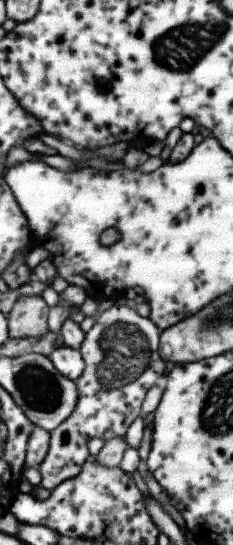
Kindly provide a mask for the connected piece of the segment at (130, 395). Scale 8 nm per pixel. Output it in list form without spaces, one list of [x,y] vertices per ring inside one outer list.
[[[108,303],[94,320],[94,325],[83,335],[78,351],[84,362],[83,374],[74,382],[78,399],[74,411],[57,428],[49,430],[49,448],[37,467],[41,480],[38,486],[52,491],[59,483],[78,475],[86,456],[89,454],[86,441],[92,438],[107,439],[124,436],[127,427],[136,419],[146,391],[164,373],[166,363],[159,357],[159,329],[147,317],[141,317],[128,306]]]

